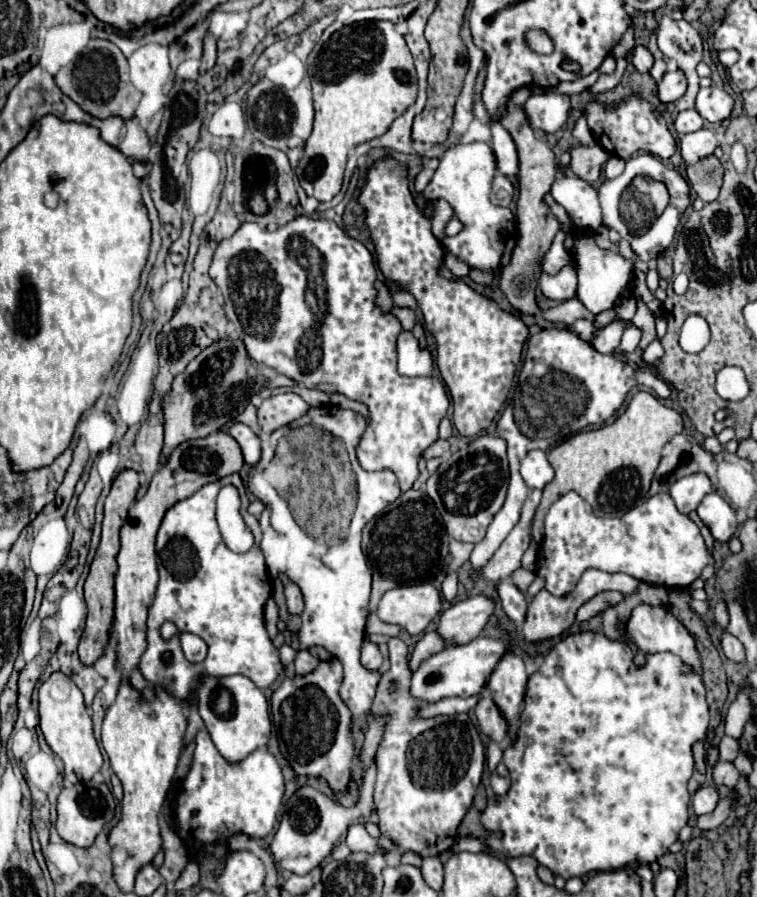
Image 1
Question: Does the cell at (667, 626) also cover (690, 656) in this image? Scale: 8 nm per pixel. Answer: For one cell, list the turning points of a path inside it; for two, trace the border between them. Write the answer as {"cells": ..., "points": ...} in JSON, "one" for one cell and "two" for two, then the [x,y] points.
{"cells":"one","points":[[686,649]]}

